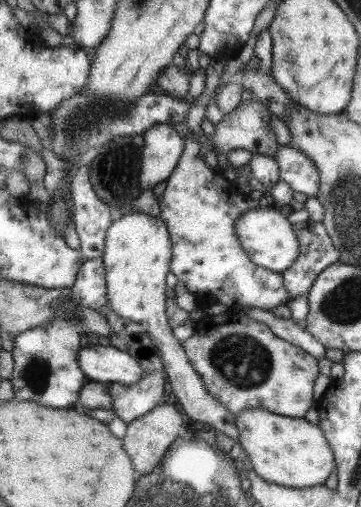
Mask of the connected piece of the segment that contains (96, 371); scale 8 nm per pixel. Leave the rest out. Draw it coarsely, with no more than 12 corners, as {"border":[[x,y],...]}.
{"border":[[94,341],[79,347],[86,378],[132,385],[142,373],[127,353]]}

